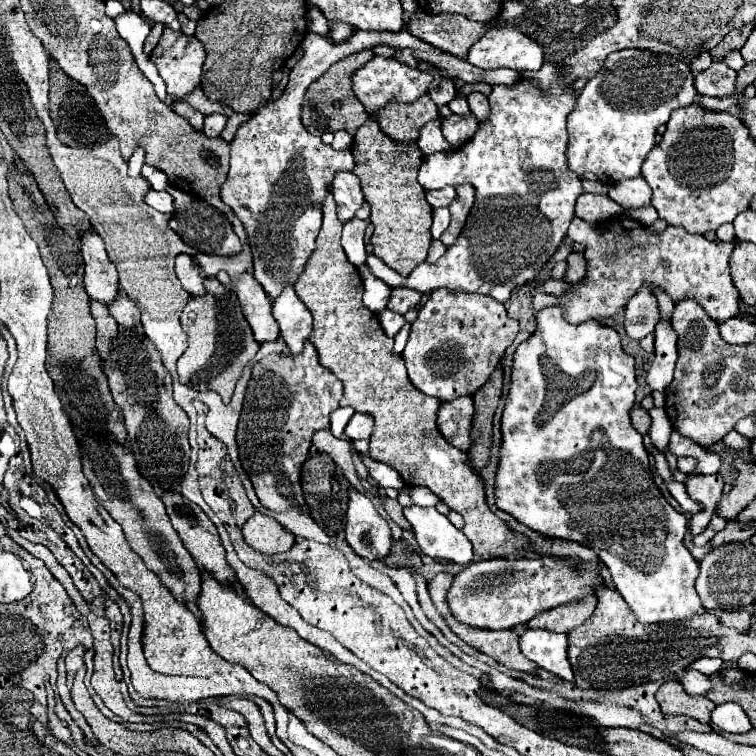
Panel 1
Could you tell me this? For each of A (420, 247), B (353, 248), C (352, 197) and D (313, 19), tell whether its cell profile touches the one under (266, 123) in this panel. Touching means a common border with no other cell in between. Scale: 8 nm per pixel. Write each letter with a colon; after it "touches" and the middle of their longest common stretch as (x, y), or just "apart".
A: touches (353, 159)
B: touches (508, 85)
C: touches (334, 175)
D: touches (317, 33)

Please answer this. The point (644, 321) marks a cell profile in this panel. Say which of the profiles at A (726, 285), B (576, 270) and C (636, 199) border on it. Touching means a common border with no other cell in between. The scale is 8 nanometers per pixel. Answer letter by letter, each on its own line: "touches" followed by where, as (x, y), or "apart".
A: touches (637, 291)
B: apart
C: apart

